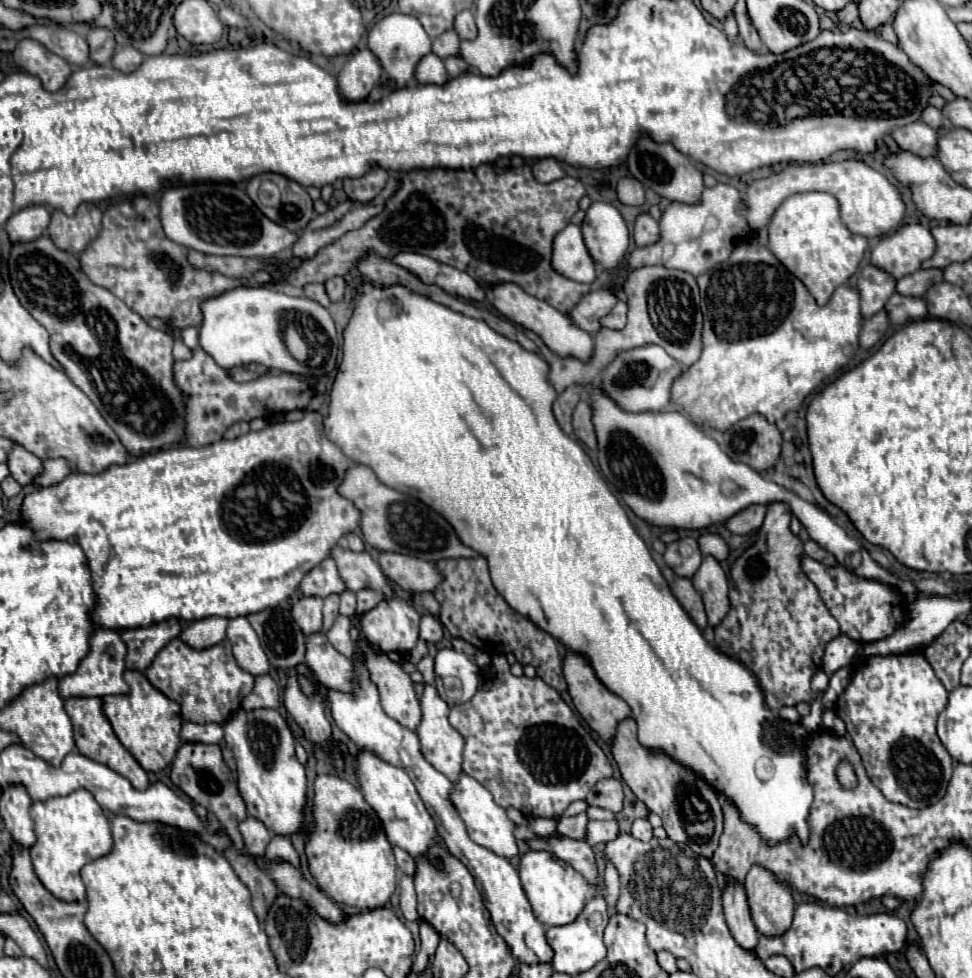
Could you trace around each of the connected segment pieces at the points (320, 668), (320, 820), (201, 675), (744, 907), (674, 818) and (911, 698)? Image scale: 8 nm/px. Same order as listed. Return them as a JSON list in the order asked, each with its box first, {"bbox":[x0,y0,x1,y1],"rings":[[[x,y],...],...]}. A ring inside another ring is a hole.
[{"bbox":[304,632,352,690],"rings":[[[316,632],[306,640],[304,664],[312,670],[316,680],[328,688],[352,690],[352,660],[336,652],[324,632]]]},{"bbox":[306,774,398,910],"rings":[[[324,774],[314,782],[314,832],[306,842],[306,858],[312,876],[318,886],[336,902],[346,906],[356,906],[360,910],[384,906],[396,890],[398,866],[392,854],[392,846],[382,830],[382,822],[376,812],[364,802],[364,796],[358,788],[342,780],[340,776]]]},{"bbox":[144,638,254,724],"rings":[[[174,638],[158,652],[156,660],[144,674],[156,690],[180,704],[184,720],[196,724],[224,724],[240,708],[244,696],[248,696],[254,688],[254,676],[238,668],[228,640],[222,640],[206,650],[194,650],[180,638]]]},{"bbox":[722,882,760,954],"rings":[[[728,882],[726,890],[722,894],[722,904],[724,904],[724,918],[726,924],[736,940],[744,950],[756,954],[756,940],[760,934],[756,932],[756,926],[750,918],[750,908],[746,900],[746,892],[742,884],[738,882]]]},{"bbox":[612,718,724,858],"rings":[[[626,718],[618,724],[612,754],[622,772],[622,780],[630,786],[638,800],[648,806],[648,810],[656,812],[662,818],[662,826],[668,832],[668,838],[674,842],[684,842],[696,854],[710,858],[716,852],[718,838],[722,834],[724,814],[720,794],[716,794],[690,768],[680,766],[664,754],[652,754],[648,748],[640,746],[632,718]]]},{"bbox":[836,654,952,808],"rings":[[[892,654],[892,656],[868,656],[852,668],[850,682],[846,690],[836,700],[836,714],[844,720],[846,730],[862,756],[862,764],[868,772],[872,784],[884,794],[886,800],[904,804],[908,808],[928,808],[942,800],[946,794],[948,780],[952,776],[952,758],[948,750],[940,744],[936,734],[936,718],[948,702],[948,692],[934,668],[928,664],[924,654]],[[876,676],[882,686],[876,690],[868,688],[868,680]]]}]

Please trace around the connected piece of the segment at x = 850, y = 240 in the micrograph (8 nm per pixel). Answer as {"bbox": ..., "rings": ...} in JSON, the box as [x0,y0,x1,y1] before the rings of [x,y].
{"bbox":[768,192,868,306],"rings":[[[826,192],[794,194],[774,212],[768,224],[770,252],[808,288],[816,304],[824,306],[832,292],[846,284],[864,258],[868,240],[852,234],[840,220],[838,200]]]}

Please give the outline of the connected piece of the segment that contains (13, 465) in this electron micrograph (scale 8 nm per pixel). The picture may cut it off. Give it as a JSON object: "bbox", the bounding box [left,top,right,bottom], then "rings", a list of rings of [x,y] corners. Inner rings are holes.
{"bbox":[6,444,42,486],"rings":[[[14,444],[12,452],[8,452],[8,460],[6,460],[8,468],[10,468],[10,476],[22,484],[28,486],[32,484],[32,478],[40,472],[42,468],[42,460],[36,458],[32,452],[28,452],[24,446]]]}

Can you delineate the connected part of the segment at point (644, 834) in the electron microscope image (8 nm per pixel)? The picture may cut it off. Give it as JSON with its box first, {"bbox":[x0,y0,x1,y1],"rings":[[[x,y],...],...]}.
{"bbox":[630,818,652,842],"rings":[[[640,818],[640,820],[634,820],[632,824],[632,832],[630,832],[636,840],[642,840],[642,842],[648,842],[652,840],[652,826],[648,820]]]}

